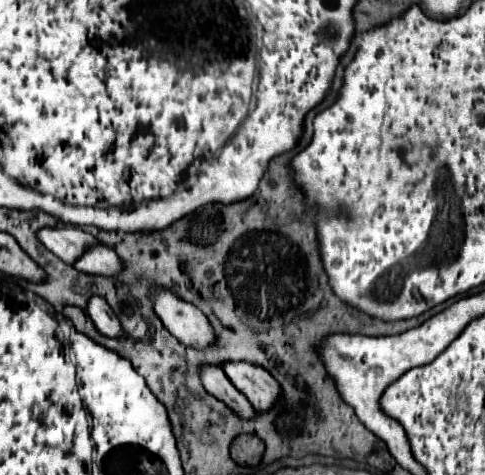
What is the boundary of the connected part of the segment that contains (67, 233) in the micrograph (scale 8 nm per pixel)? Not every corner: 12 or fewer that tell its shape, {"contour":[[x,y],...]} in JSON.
{"contour":[[77,227],[39,229],[51,253],[73,265],[101,243]]}

